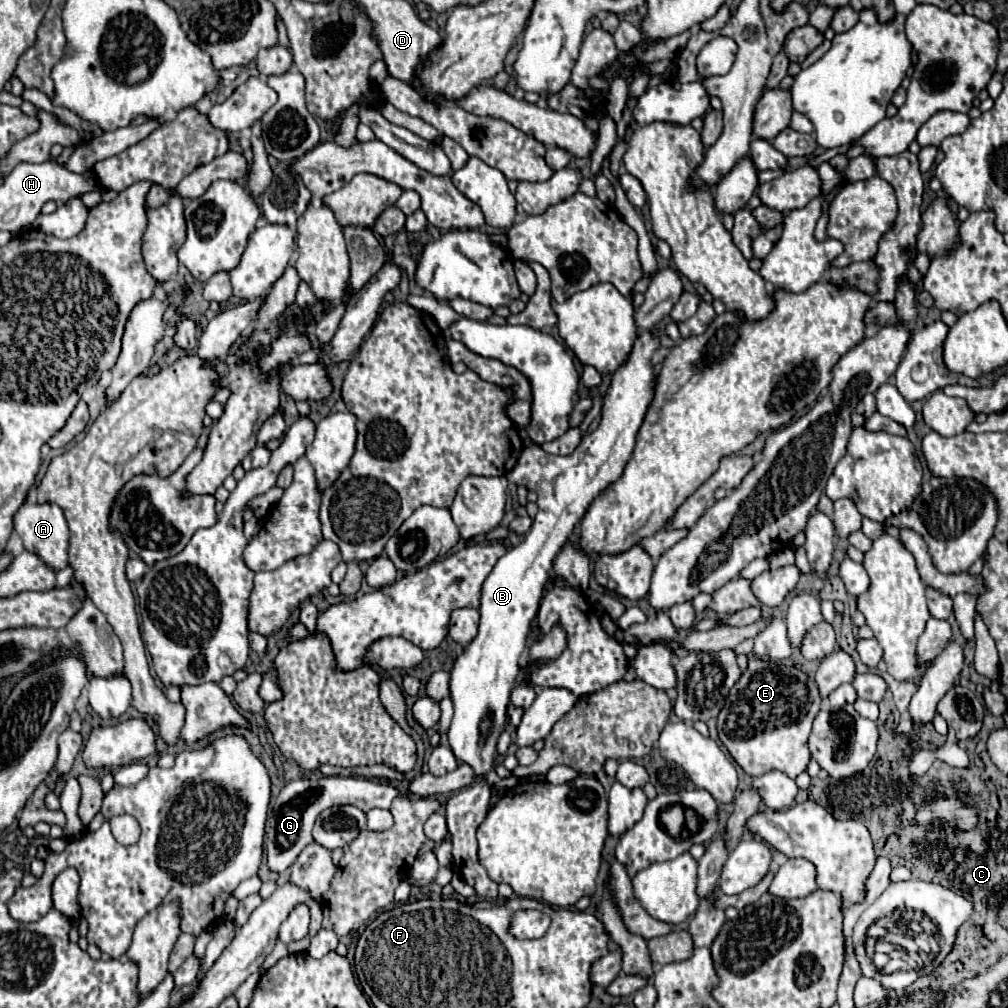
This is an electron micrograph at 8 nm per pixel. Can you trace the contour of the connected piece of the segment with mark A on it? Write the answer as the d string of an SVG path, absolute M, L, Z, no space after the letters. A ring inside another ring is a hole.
M24 502L20 510L14 514L14 530L20 534L24 548L28 552L38 554L52 570L62 570L68 566L68 524L60 506L52 502L44 504Z

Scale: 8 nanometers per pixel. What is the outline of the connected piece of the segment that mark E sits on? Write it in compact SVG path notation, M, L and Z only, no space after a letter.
M748 658L748 668L732 686L726 704L718 714L718 736L748 776L756 778L768 770L780 770L786 776L796 778L810 762L808 734L820 704L822 700L814 680L798 668Z

